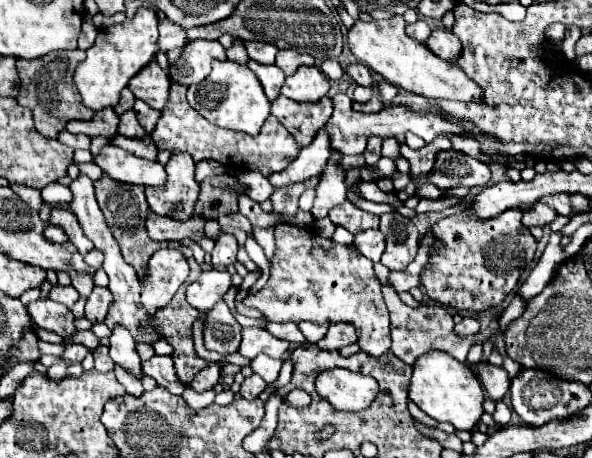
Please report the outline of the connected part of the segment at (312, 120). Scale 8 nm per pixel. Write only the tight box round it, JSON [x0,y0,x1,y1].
[271,97,331,147]

